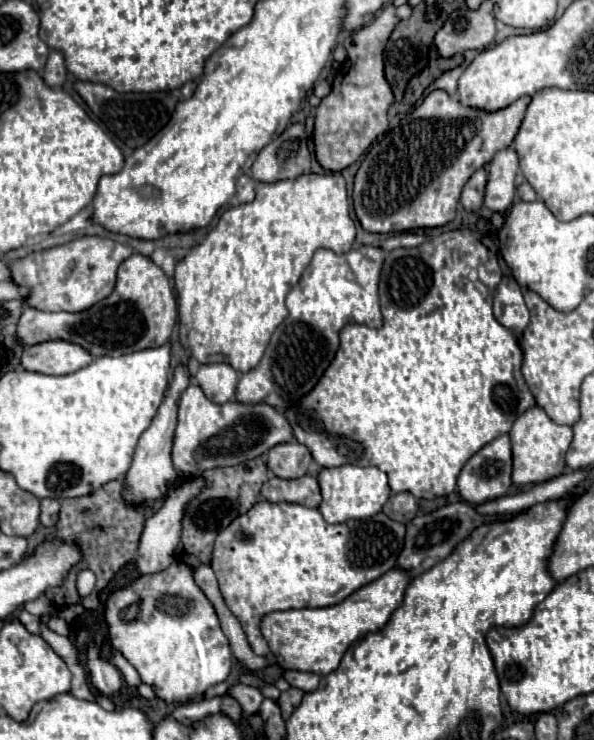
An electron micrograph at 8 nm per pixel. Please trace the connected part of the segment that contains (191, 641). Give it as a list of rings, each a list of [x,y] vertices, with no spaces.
[[[173,562],[167,570],[141,576],[131,586],[107,598],[105,622],[113,648],[119,650],[149,684],[157,698],[169,704],[183,704],[203,698],[209,686],[223,682],[231,670],[219,618],[193,580],[193,570],[183,562]]]

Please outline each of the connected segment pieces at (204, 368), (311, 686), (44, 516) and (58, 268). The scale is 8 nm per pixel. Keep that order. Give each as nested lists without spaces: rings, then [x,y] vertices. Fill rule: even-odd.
[[[215,362],[201,364],[195,374],[195,380],[215,404],[225,404],[235,396],[239,374],[229,364]]]
[[[297,670],[283,672],[283,678],[291,686],[295,686],[295,688],[299,688],[303,692],[313,692],[319,686],[319,680],[321,680],[319,674],[313,674],[313,672],[297,672]]]
[[[45,498],[41,500],[41,524],[43,526],[55,526],[59,520],[59,500]]]
[[[81,236],[67,244],[11,260],[9,270],[15,284],[29,290],[23,302],[25,306],[41,308],[43,312],[83,312],[113,292],[117,268],[131,254],[133,250],[129,246],[111,238],[93,236],[89,240],[89,236]]]

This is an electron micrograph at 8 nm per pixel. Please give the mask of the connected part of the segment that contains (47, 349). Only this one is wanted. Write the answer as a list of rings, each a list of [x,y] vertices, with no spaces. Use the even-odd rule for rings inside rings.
[[[47,340],[45,344],[27,346],[21,358],[25,370],[41,374],[73,374],[93,362],[93,356],[85,352],[79,344],[69,344],[67,340]]]

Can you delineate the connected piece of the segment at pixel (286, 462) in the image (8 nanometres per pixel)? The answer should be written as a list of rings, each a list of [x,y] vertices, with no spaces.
[[[299,442],[277,444],[267,454],[267,468],[279,478],[301,478],[311,464],[311,452]]]

